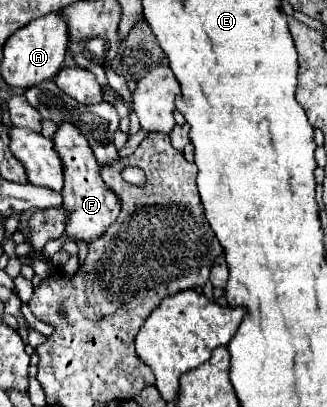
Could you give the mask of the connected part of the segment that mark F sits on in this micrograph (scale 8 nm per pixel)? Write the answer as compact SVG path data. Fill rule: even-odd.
M64 124L58 126L58 132L54 134L54 144L56 150L60 150L60 158L64 158L64 188L62 188L62 198L64 204L62 208L66 210L66 230L60 238L50 240L44 250L42 256L52 256L56 252L62 250L62 246L66 242L94 242L96 238L100 238L120 216L120 198L108 190L106 182L100 176L100 164L96 162L92 148L88 146L88 140L76 130L76 126L72 124Z

